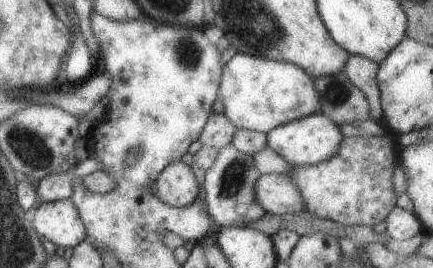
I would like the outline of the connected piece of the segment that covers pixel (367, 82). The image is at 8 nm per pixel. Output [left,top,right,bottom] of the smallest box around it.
[342,55,383,121]

